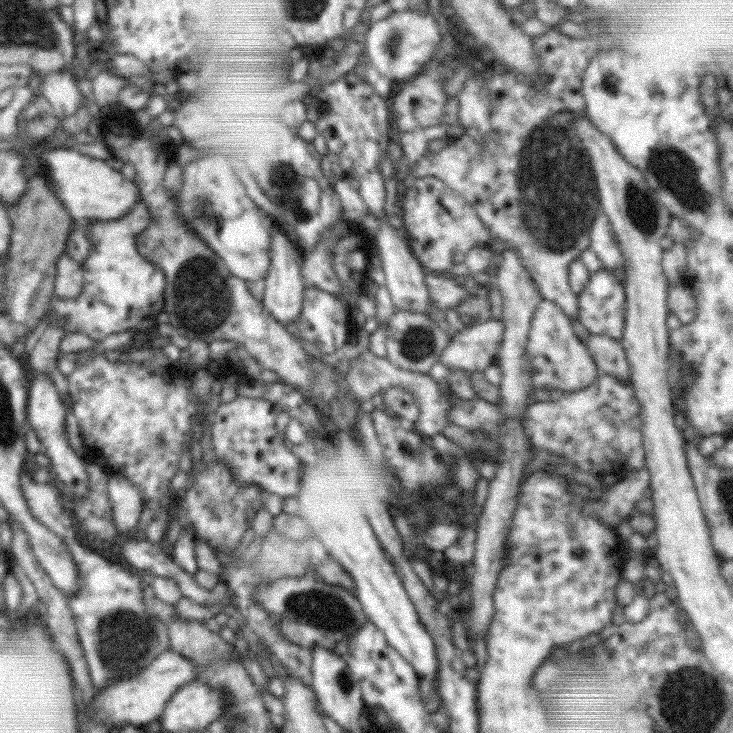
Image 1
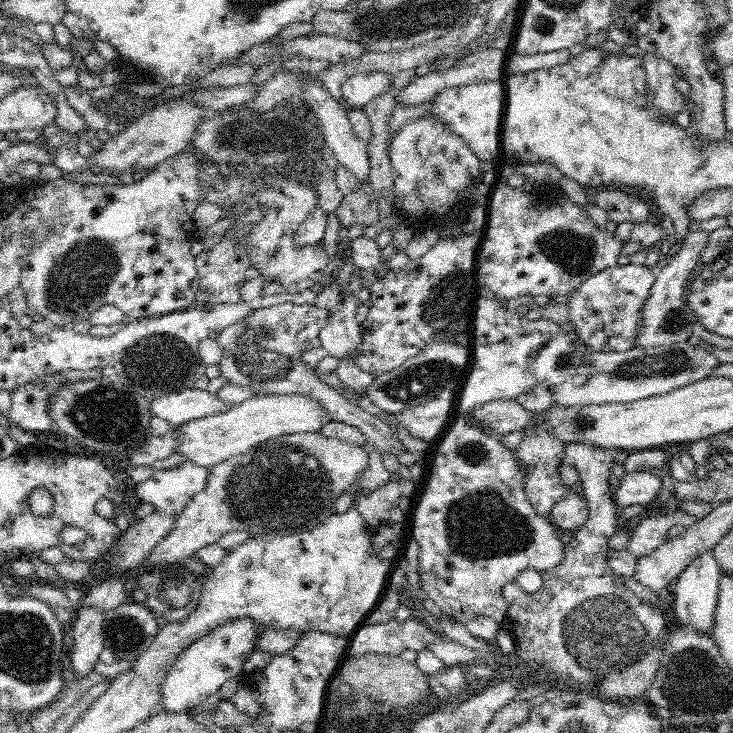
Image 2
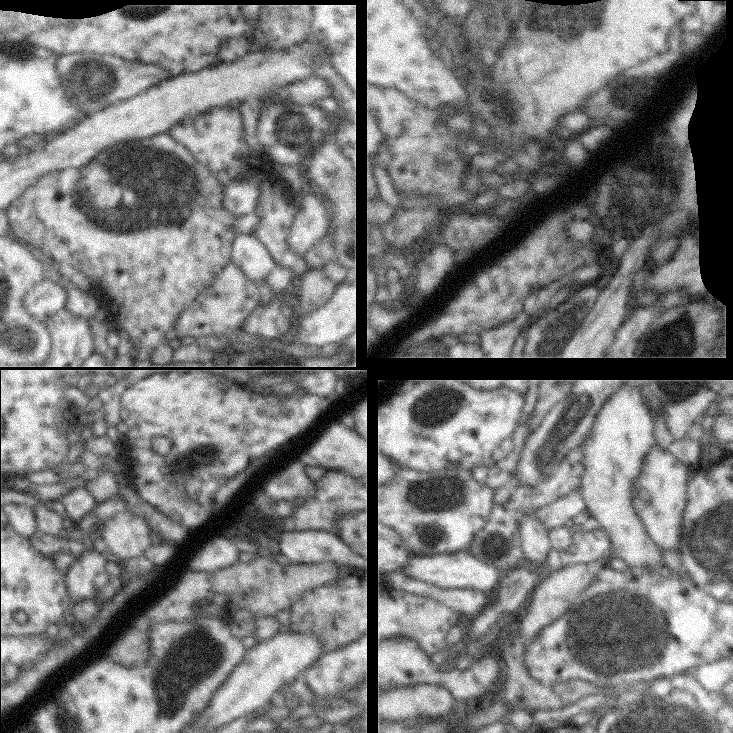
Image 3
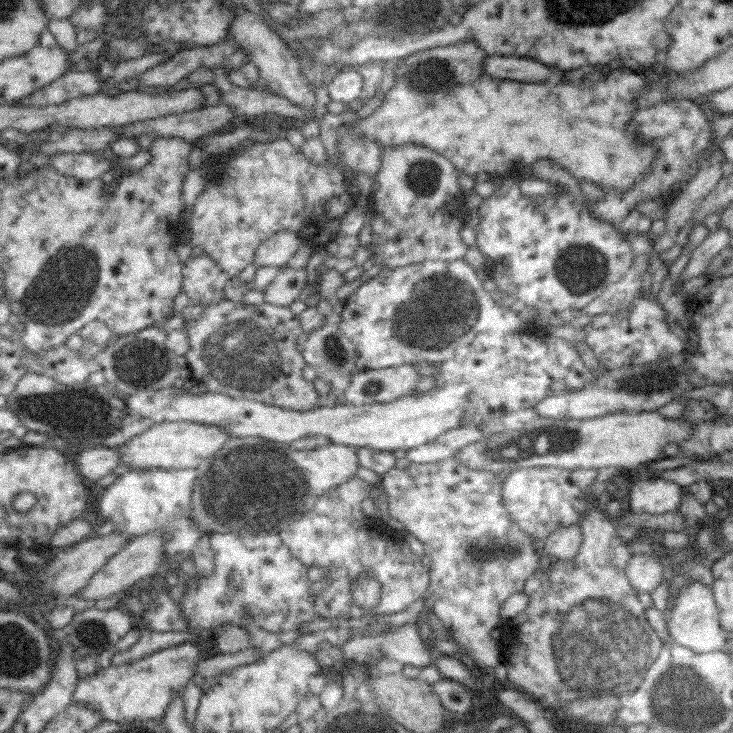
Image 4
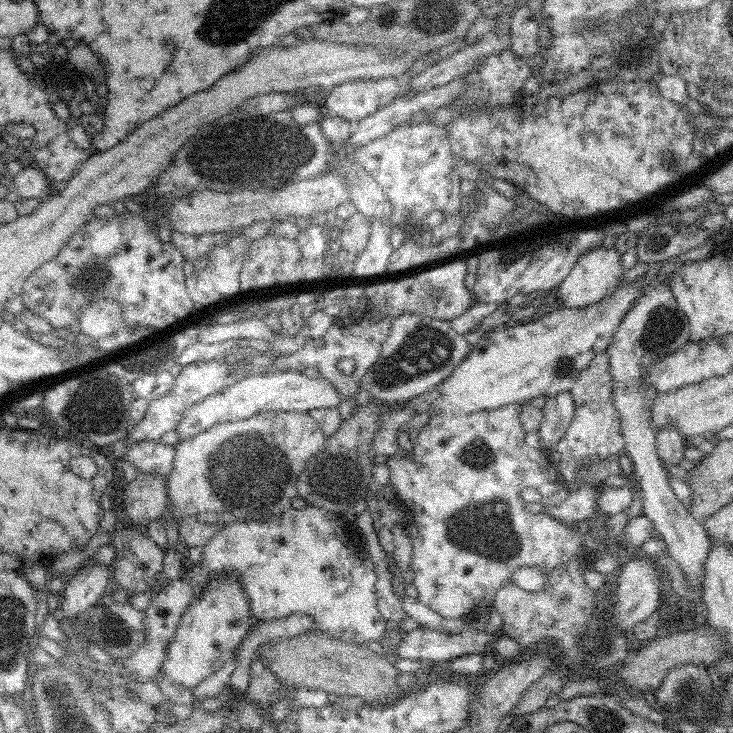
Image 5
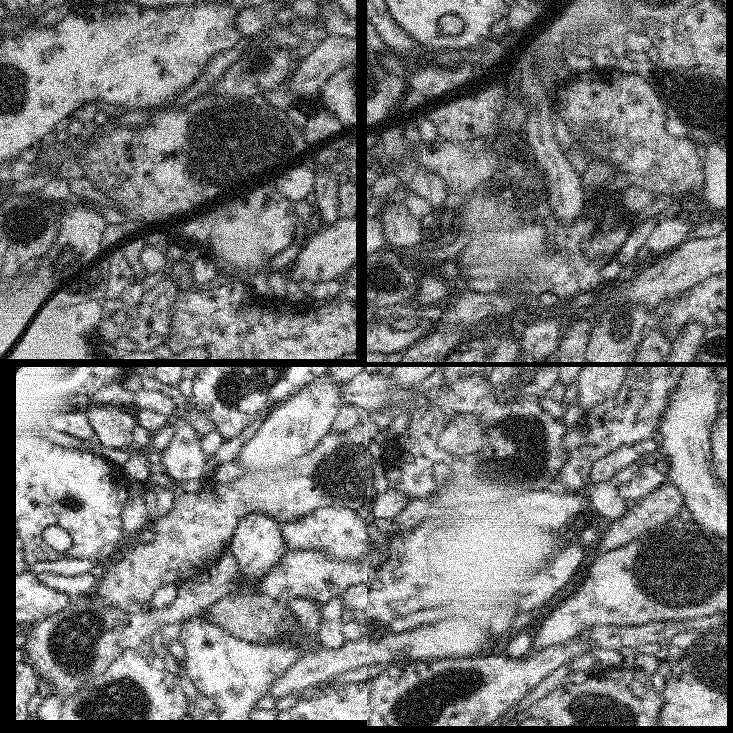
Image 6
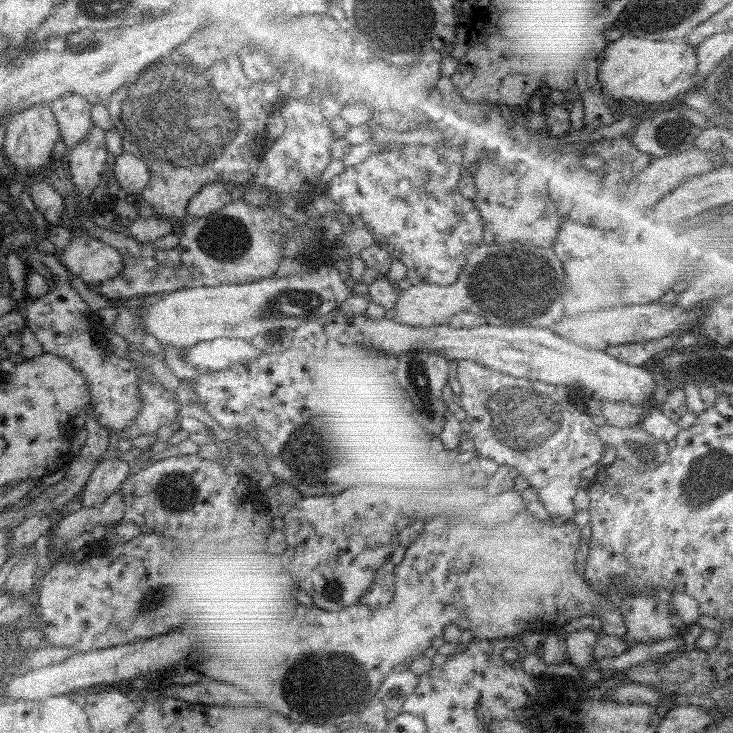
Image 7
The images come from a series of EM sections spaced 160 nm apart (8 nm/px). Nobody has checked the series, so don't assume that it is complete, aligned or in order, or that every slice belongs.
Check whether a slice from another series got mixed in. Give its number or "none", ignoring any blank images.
none

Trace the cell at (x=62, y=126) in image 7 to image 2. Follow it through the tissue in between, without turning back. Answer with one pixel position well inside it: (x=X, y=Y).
(x=697, y=589)

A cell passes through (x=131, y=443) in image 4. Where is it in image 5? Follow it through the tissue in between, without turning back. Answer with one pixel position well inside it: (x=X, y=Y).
(x=283, y=392)

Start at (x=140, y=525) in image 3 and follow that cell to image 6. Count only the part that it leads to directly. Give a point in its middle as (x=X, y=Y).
(x=183, y=459)

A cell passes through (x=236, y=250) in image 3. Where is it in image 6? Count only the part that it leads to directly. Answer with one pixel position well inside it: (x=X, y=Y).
(x=295, y=181)

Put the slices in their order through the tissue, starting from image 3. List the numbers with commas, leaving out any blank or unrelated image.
3, 6, 1, 5, 2, 4, 7

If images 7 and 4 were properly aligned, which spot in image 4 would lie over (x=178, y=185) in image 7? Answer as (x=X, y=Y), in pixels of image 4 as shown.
(x=592, y=574)

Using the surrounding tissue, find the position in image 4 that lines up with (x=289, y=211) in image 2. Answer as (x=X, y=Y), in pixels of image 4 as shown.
(x=274, y=215)

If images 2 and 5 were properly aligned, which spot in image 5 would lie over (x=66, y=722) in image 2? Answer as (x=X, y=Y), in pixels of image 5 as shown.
(x=43, y=715)

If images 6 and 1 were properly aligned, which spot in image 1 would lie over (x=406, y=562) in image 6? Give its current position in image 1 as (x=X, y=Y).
(x=119, y=373)

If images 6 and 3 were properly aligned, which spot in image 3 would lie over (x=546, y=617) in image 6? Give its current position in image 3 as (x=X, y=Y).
(x=479, y=680)

